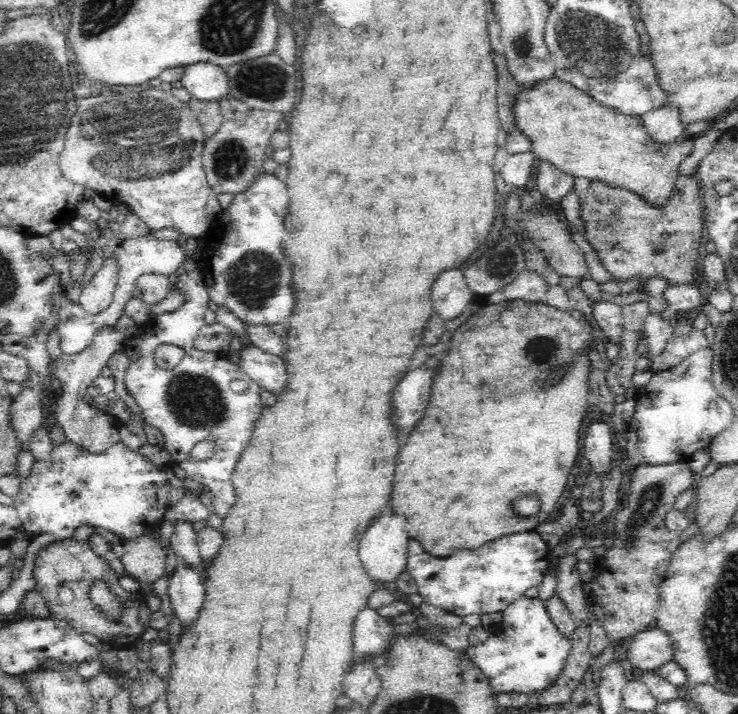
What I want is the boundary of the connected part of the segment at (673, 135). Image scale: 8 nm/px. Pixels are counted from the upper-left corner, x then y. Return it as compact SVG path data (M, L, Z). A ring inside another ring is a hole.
M658 107L640 118L656 144L670 144L685 137L686 130L682 127L677 108Z

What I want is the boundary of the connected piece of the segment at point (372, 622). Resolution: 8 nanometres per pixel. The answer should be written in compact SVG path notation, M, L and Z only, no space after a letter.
M364 608L353 622L353 664L380 656L390 656L398 638L394 617L380 615L374 608Z

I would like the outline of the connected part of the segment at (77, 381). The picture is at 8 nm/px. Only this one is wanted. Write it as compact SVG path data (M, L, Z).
M114 326L102 328L93 338L92 344L82 352L73 356L61 355L58 360L52 360L49 371L60 382L60 396L56 398L56 420L66 437L80 447L86 447L94 453L104 452L111 444L120 441L119 424L116 420L104 418L104 413L84 402L87 388L102 374L109 358L122 351L127 337L118 332Z

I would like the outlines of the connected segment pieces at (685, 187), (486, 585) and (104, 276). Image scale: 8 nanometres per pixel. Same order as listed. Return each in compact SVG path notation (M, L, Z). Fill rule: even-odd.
M696 174L679 175L665 205L648 204L638 193L608 181L590 180L588 188L577 190L584 238L591 244L603 267L614 280L629 281L664 275L672 285L696 284L697 248L705 226L705 208Z
M536 530L502 536L474 549L460 550L450 558L436 558L426 554L422 545L413 539L408 545L408 562L406 571L414 578L417 592L422 596L423 603L442 608L458 616L484 615L502 612L512 602L524 598L526 590L537 587L550 570L549 552L551 549Z
M104 258L102 268L94 273L90 282L83 288L78 304L80 310L90 316L96 316L108 308L113 301L115 284L118 282L117 271L115 258Z

